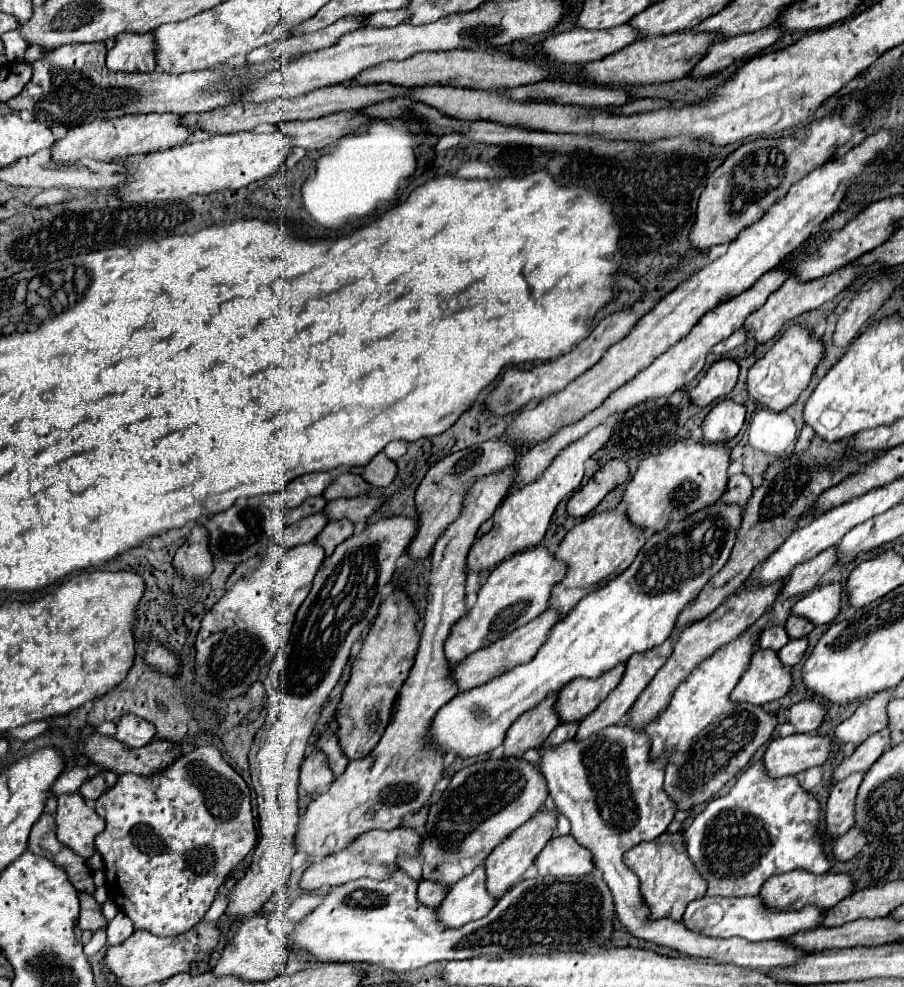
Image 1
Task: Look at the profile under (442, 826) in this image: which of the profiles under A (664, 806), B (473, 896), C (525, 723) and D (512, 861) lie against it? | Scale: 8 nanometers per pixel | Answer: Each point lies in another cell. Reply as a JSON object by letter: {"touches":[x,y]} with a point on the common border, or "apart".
{"A":{"touches":[545,781]},"B":{"touches":[465,875]},"C":{"touches":[512,756]},"D":{"touches":[511,833]}}

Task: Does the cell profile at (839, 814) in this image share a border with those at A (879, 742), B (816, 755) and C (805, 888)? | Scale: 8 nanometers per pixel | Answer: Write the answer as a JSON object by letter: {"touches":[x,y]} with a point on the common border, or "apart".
{"A":{"touches":[847,776]},"B":"apart","C":"apart"}

